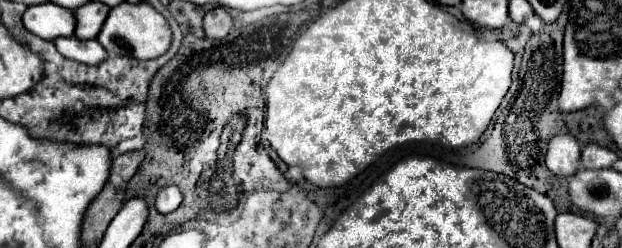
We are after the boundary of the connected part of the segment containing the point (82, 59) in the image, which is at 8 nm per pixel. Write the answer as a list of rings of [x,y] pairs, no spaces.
[[[60,37],[54,41],[54,45],[66,59],[72,59],[84,65],[98,65],[108,59],[108,51],[96,39],[80,41],[76,37]]]

